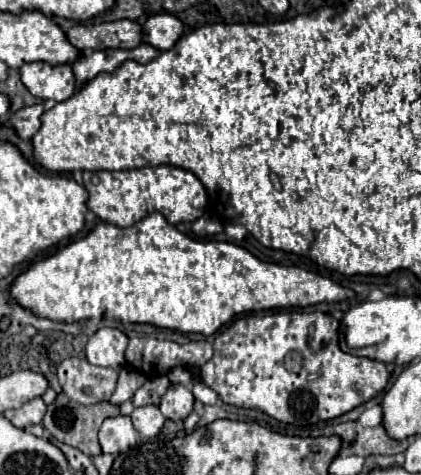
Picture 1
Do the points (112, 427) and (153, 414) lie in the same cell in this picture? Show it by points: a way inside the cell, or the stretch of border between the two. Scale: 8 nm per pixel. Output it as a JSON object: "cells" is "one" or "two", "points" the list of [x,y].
{"cells":"two","points":[[130,416],[131,420],[133,421],[133,426],[137,429],[137,432],[140,434],[140,437],[142,439]]}

